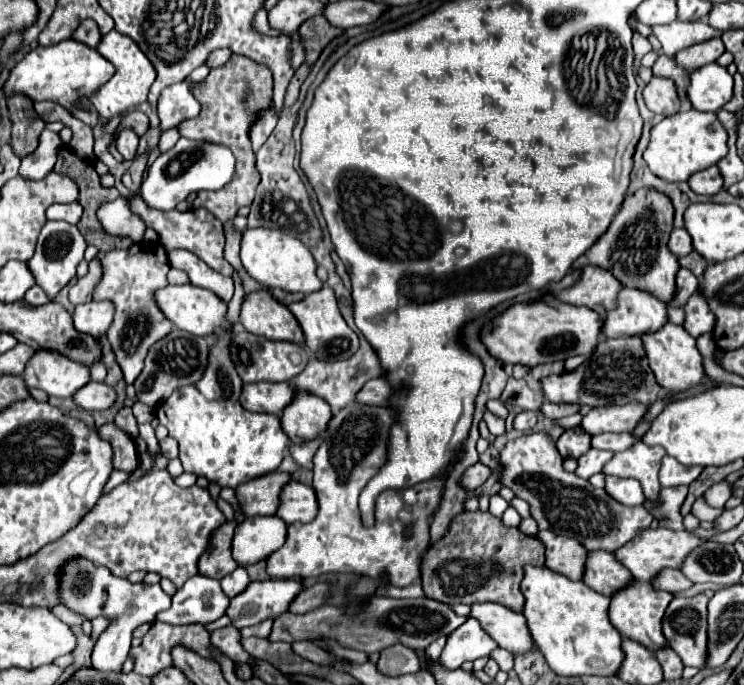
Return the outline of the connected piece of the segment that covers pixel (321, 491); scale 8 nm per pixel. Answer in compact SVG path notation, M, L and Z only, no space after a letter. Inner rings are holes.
M346 404L328 424L322 446L314 456L314 490L318 500L318 514L312 522L294 522L286 526L286 542L266 558L266 574L270 578L316 578L326 572L366 574L378 578L386 574L390 584L408 586L420 576L420 560L428 548L430 516L440 504L444 478L428 480L400 492L382 494L376 502L376 524L364 528L358 512L358 496L366 482L386 462L388 428L394 414L386 406ZM332 460L340 460L340 470ZM412 524L414 532L404 540L404 526Z

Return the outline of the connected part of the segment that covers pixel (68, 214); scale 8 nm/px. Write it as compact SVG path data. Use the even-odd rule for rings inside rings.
M70 202L70 204L52 204L46 210L48 220L64 220L68 224L78 224L82 218L82 206L80 202Z

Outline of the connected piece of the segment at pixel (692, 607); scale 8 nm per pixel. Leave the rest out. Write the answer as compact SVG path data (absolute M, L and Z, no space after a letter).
M698 594L694 598L674 598L666 610L666 618L662 622L664 636L678 652L682 662L686 666L698 666L704 668L708 662L708 598L704 594Z

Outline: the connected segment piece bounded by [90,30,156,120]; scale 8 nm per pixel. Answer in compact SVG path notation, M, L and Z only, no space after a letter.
M112 30L98 44L98 52L102 56L106 56L116 66L116 74L90 100L92 106L100 112L100 116L110 120L110 118L122 116L128 110L132 110L132 108L140 106L142 102L146 102L146 94L148 94L148 90L150 90L150 86L152 86L152 82L156 78L156 70L154 70L152 62L146 58L146 54L138 48L138 44L134 44L132 38Z

